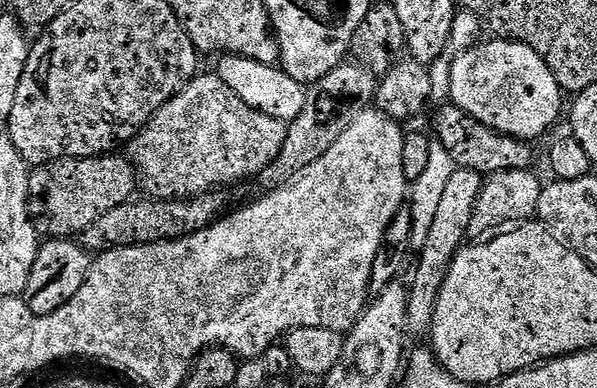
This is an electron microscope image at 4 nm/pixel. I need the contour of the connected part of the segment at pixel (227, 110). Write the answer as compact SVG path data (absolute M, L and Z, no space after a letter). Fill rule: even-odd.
M200 73L195 79L190 80L170 101L166 101L166 105L162 105L162 109L153 113L152 120L140 130L135 139L131 140L130 162L136 169L138 183L145 196L154 199L190 199L194 195L204 194L205 191L223 188L223 183L236 183L239 179L250 178L251 175L259 176L276 159L282 149L282 141L286 141L287 132L286 123L278 121L274 117L266 117L266 113L246 105L246 101L242 101L242 97L238 97L238 93L234 93L234 89L230 89L230 85L226 85L226 81L222 81L216 73L210 73L210 75Z

